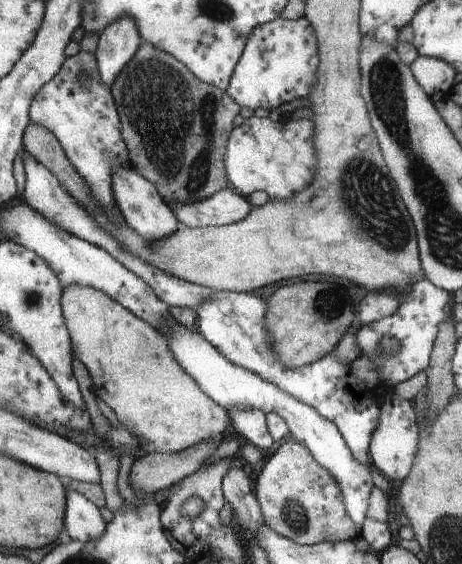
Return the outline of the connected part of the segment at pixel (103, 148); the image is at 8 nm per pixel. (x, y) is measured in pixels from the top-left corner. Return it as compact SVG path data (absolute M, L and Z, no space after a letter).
M82 51L77 56L67 56L63 70L39 91L35 101L32 102L31 116L34 124L40 124L48 128L63 143L68 157L89 183L93 196L109 213L109 216L117 224L125 224L127 221L119 207L118 200L115 198L114 175L120 166L132 166L131 151L123 136L123 119L115 95L102 79L96 53Z

